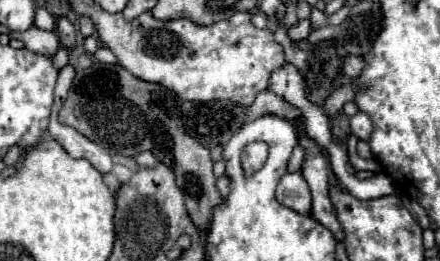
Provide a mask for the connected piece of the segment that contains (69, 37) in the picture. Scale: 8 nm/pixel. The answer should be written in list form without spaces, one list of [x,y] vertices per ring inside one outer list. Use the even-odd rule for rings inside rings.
[[[63,16],[63,18],[57,20],[57,34],[59,34],[59,40],[61,40],[61,44],[65,48],[73,48],[75,46],[77,32],[75,32],[75,26],[69,22],[69,18]]]

